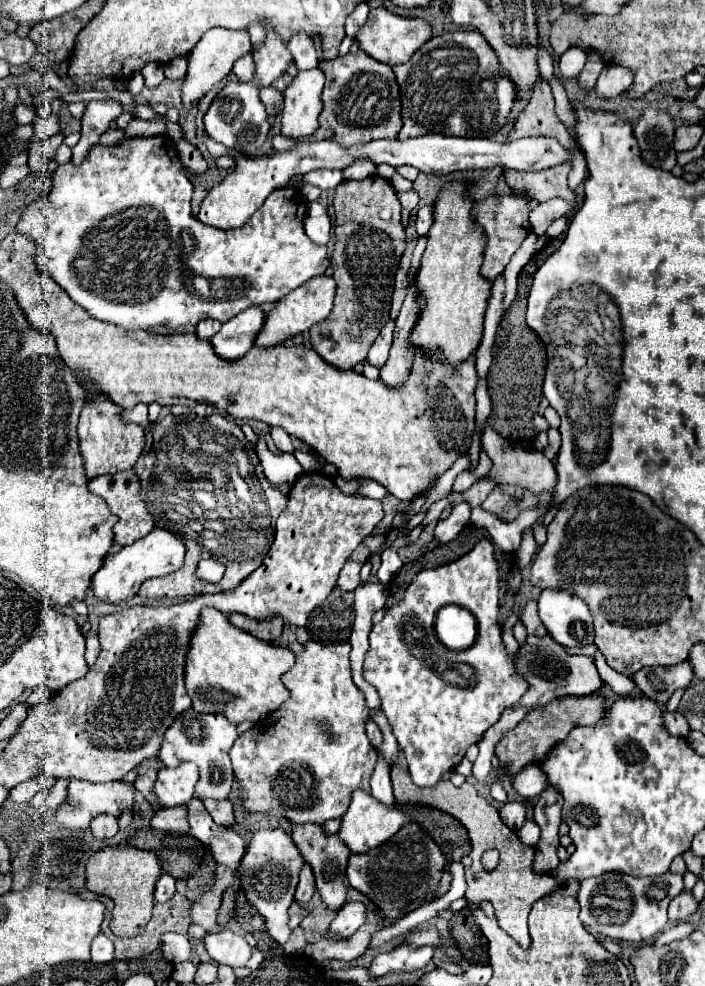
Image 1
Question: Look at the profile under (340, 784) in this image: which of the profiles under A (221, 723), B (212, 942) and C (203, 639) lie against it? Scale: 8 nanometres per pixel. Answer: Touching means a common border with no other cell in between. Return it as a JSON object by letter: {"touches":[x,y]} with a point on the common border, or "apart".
{"A":{"touches":[230,760]},"B":"apart","C":{"touches":[285,687]}}

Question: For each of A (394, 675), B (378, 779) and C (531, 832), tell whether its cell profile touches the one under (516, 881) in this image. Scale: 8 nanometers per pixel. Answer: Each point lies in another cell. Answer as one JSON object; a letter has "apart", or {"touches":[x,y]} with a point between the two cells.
{"A":{"touches":[418,785]},"B":{"touches":[392,787]},"C":{"touches":[522,841]}}

